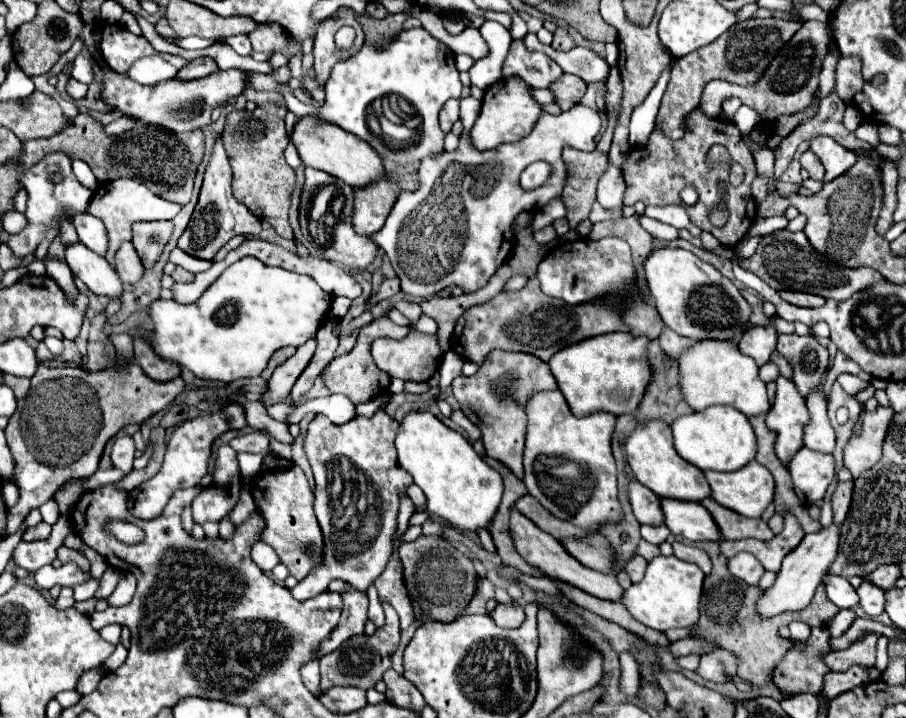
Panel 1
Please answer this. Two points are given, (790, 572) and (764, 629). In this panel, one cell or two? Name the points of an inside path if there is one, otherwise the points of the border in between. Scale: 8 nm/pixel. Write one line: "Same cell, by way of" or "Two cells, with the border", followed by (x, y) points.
Two cells, with the border (762, 591), (755, 605), (755, 615), (761, 619), (770, 619), (774, 616), (782, 615), (784, 612), (804, 610), (812, 601), (816, 590), (821, 587)

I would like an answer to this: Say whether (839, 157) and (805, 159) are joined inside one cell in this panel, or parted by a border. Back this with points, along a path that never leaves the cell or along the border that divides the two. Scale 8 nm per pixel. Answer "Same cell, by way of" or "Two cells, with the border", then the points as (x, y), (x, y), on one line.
Two cells, with the border (809, 151), (814, 152), (814, 154), (816, 154), (816, 156), (818, 156), (818, 158), (820, 159), (820, 162), (822, 162), (825, 170), (825, 179)

